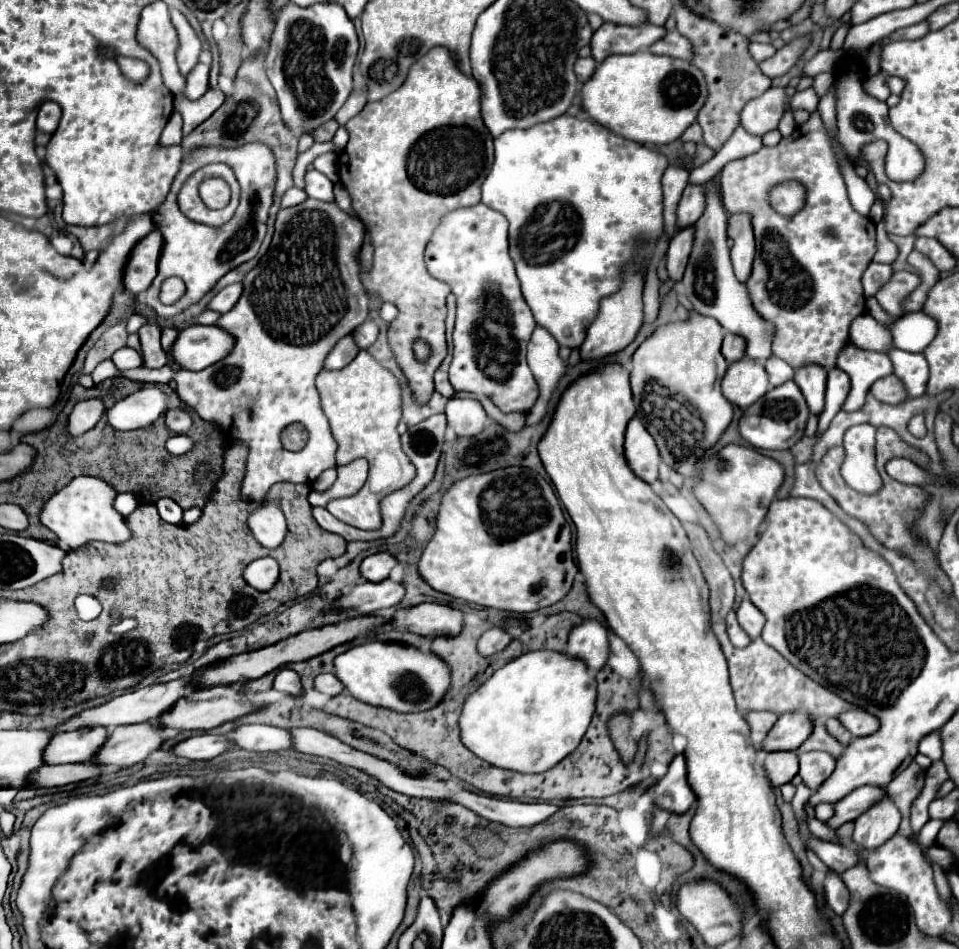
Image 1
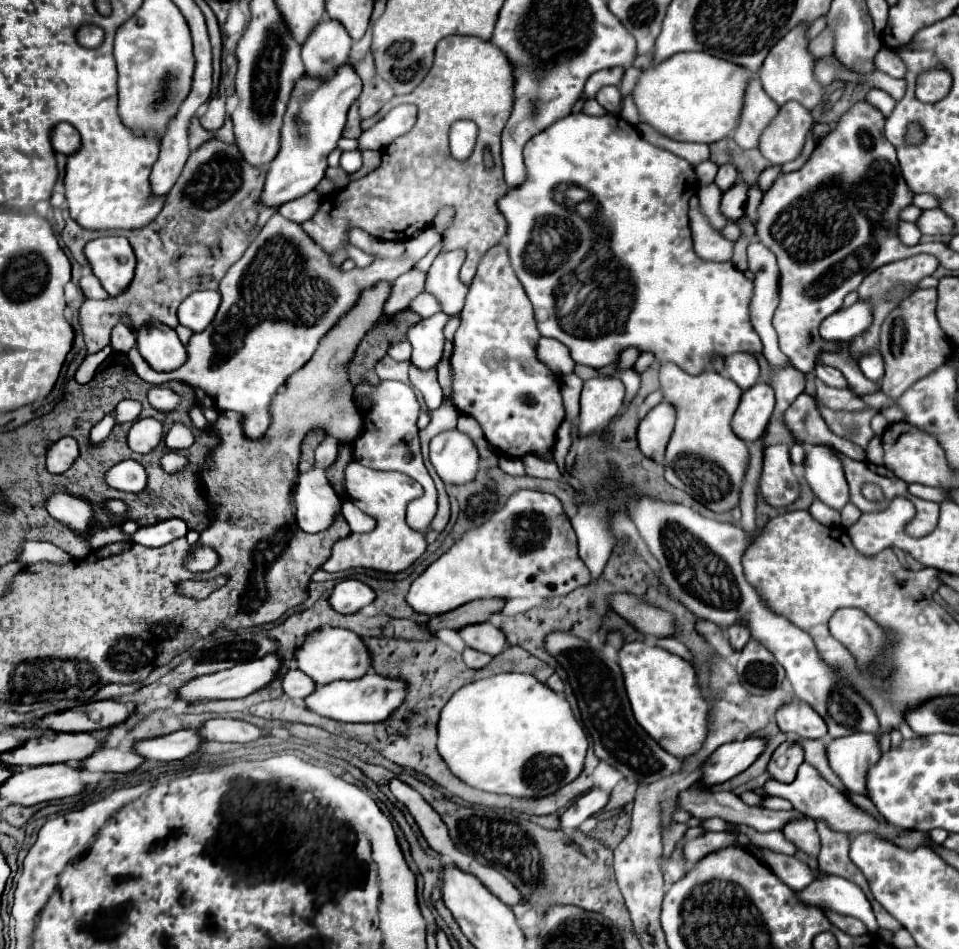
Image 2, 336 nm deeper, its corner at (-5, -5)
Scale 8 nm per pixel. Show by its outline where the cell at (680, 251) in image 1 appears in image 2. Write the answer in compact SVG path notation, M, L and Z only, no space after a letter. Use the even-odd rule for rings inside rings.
M736 183L730 191L726 191L726 193L722 195L720 213L722 213L730 223L736 223L736 221L744 215L746 191L748 191L748 185L744 185L744 183Z

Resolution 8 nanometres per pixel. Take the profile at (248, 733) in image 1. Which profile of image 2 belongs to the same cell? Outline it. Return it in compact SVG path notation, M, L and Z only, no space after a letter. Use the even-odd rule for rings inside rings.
M182 729L164 737L140 741L136 743L134 751L140 753L144 759L176 761L200 751L202 743L206 743L206 739L196 729Z

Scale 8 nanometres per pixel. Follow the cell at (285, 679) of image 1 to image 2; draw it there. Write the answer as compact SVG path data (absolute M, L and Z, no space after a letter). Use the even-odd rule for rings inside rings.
M368 673L358 681L334 681L328 685L320 685L304 699L306 709L336 721L350 721L350 723L378 723L384 721L398 703L404 699L404 683L380 677L376 673Z

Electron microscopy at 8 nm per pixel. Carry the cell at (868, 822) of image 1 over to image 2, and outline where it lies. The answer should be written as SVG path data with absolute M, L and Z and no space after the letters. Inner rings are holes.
M858 733L842 739L832 739L826 745L826 753L832 771L842 779L848 791L868 795L868 769L878 763L878 757L882 757L878 737L870 733Z

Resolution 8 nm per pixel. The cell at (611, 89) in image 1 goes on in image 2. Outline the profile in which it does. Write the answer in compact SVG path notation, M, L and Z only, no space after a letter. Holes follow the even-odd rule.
M688 51L644 69L632 91L632 99L640 119L664 137L690 143L714 143L728 137L736 127L746 83L746 69L708 53Z

